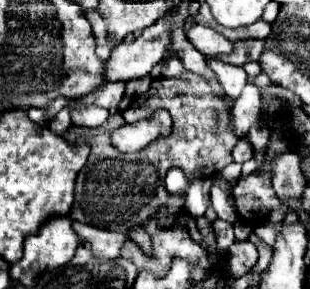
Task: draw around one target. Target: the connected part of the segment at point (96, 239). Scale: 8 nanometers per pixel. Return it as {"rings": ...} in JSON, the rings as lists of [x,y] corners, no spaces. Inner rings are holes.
{"rings":[[[71,222],[73,230],[77,232],[77,236],[85,242],[91,244],[91,252],[95,258],[101,260],[115,260],[121,254],[121,248],[127,240],[127,234],[119,234],[119,232],[111,232],[111,230],[103,230],[103,228],[95,228],[83,222]]]}

